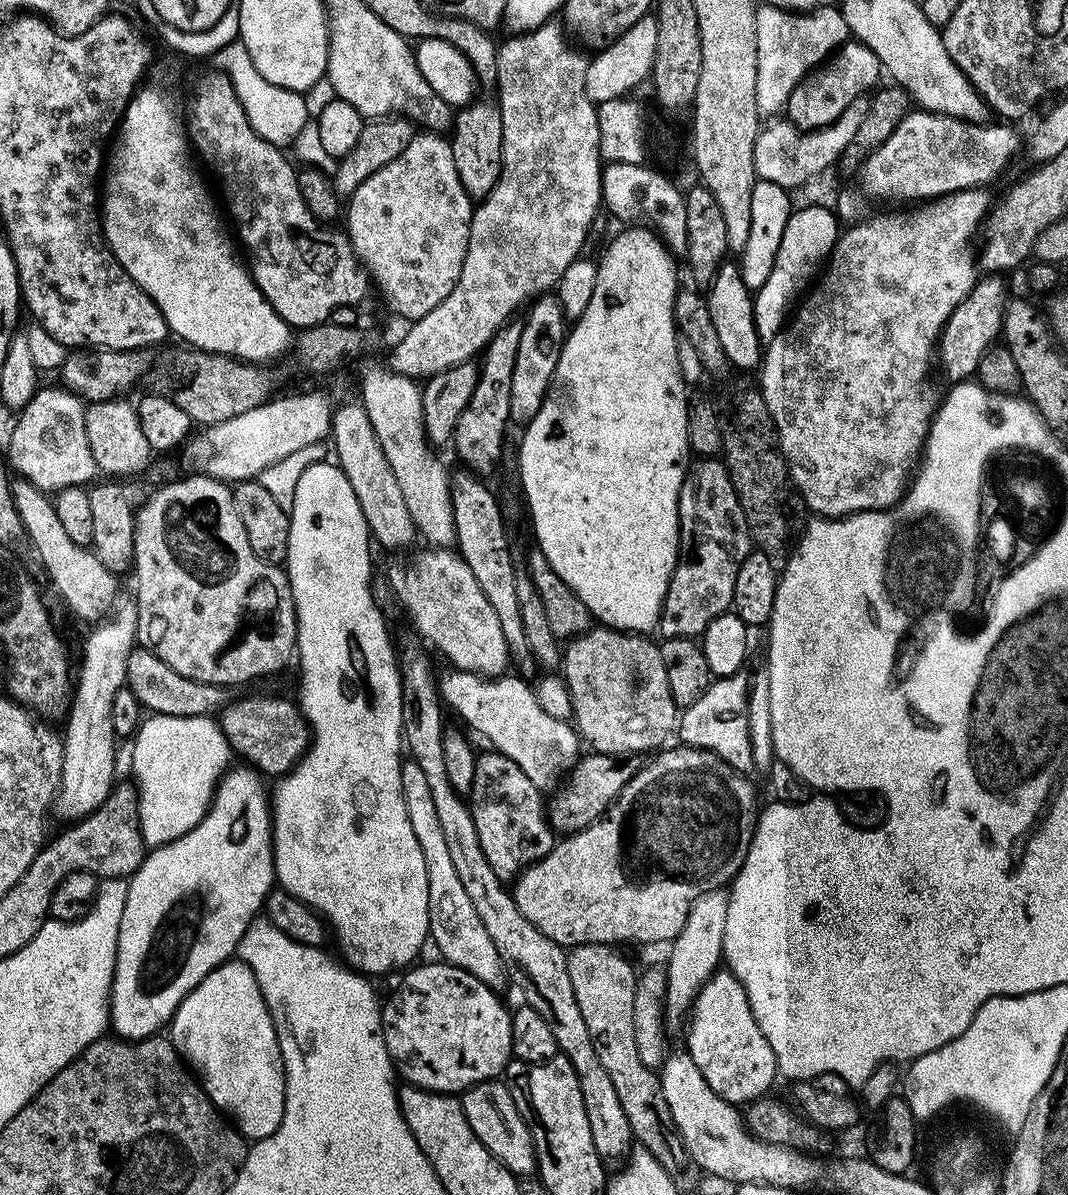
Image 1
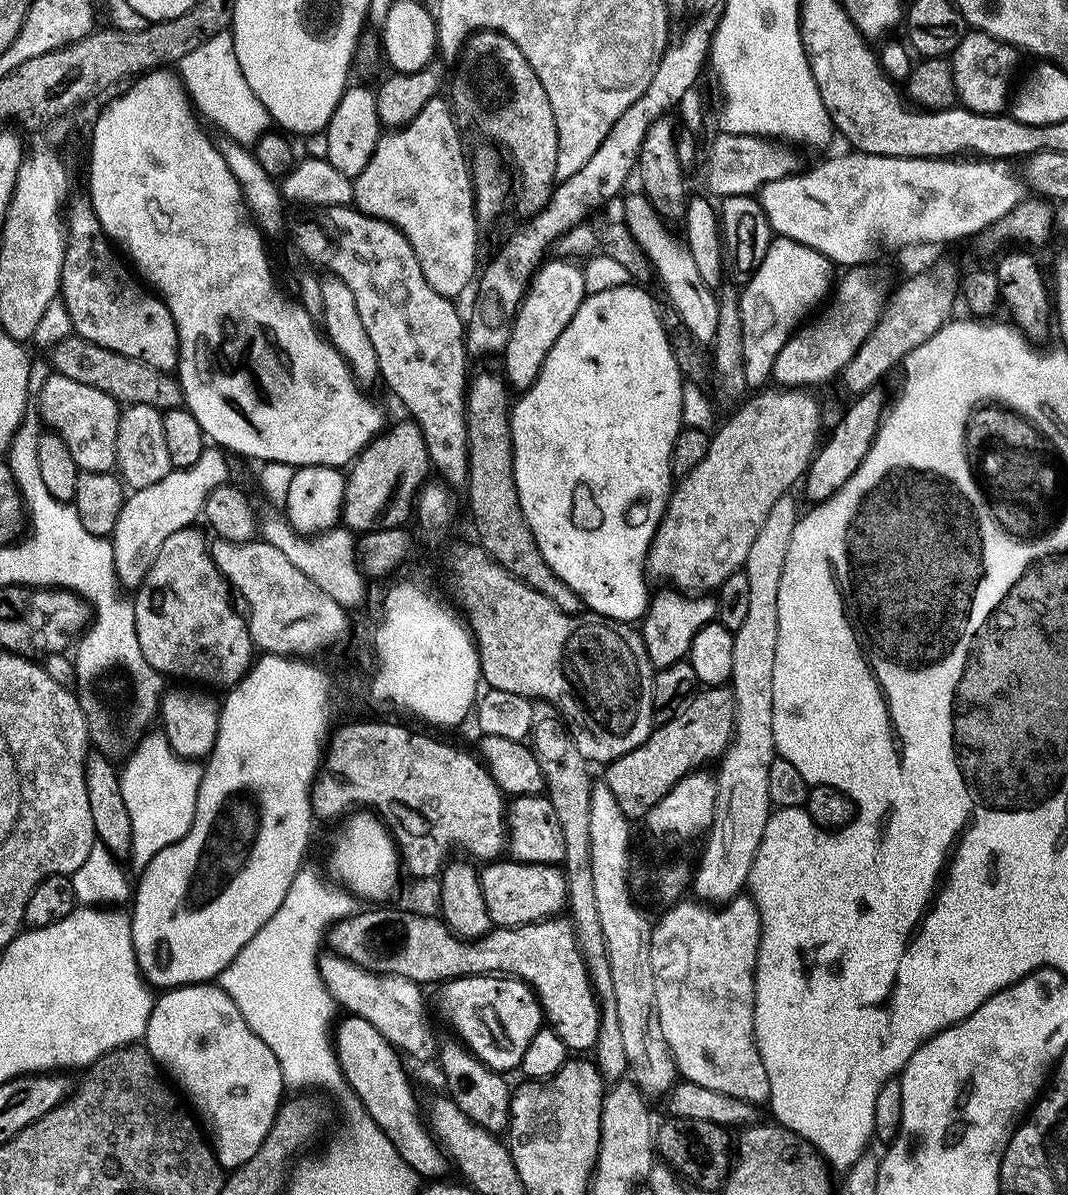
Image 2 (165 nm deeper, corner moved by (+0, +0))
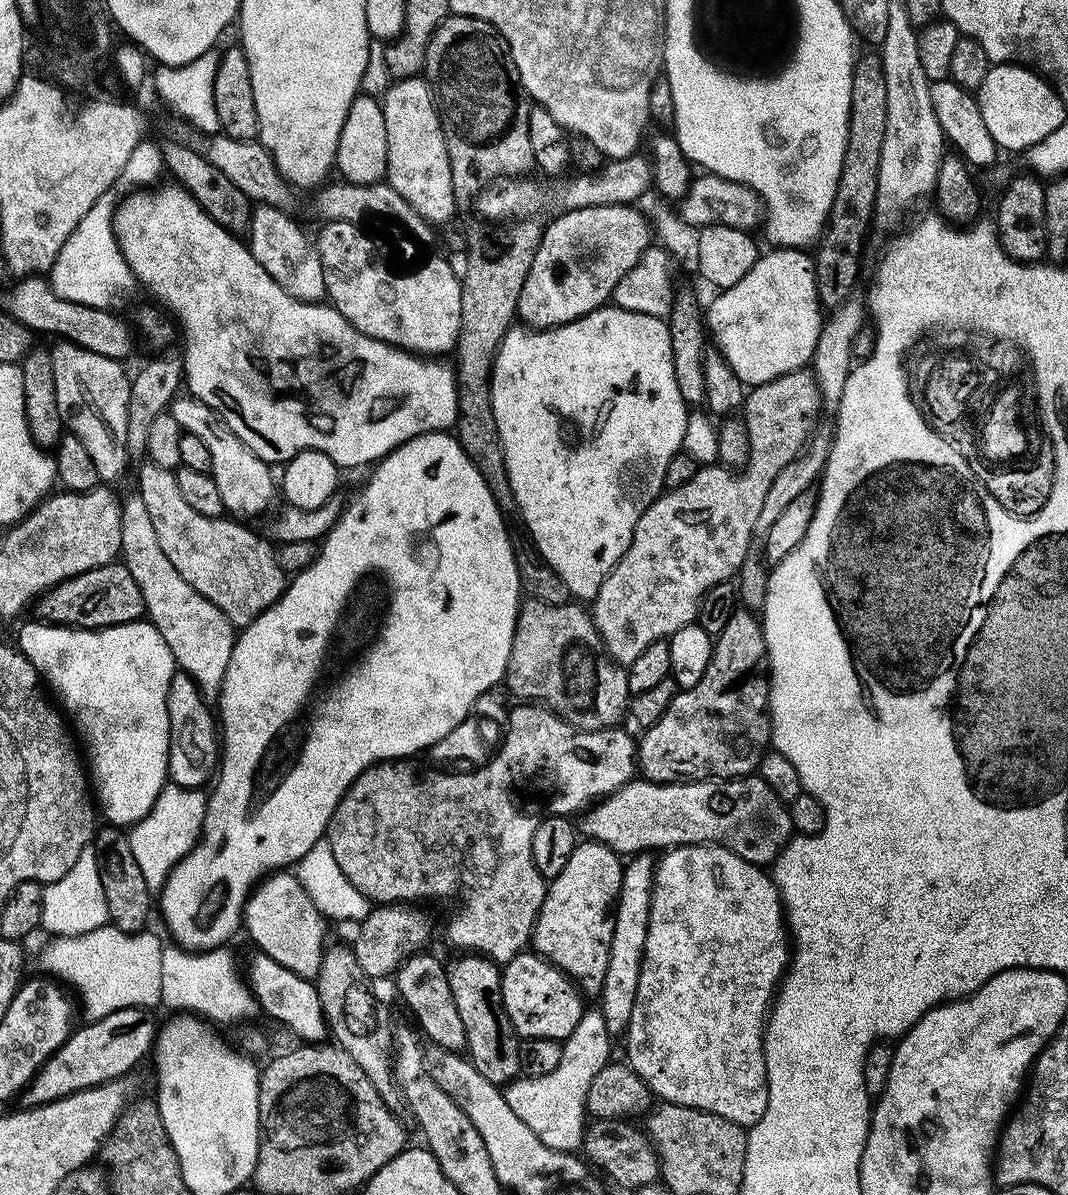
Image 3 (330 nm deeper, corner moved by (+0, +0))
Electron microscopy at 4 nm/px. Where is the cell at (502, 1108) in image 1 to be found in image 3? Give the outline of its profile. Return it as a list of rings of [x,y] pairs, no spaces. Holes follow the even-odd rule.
[[[428,954],[409,956],[396,969],[394,973],[396,988],[400,991],[400,996],[409,1010],[416,1015],[417,1022],[415,1023],[425,1037],[428,1035],[440,1047],[440,1050],[463,1049],[467,1042],[466,1030],[463,1029],[461,1015],[458,1014],[454,997],[450,992],[445,965],[443,963],[440,965],[432,956],[424,955]]]

